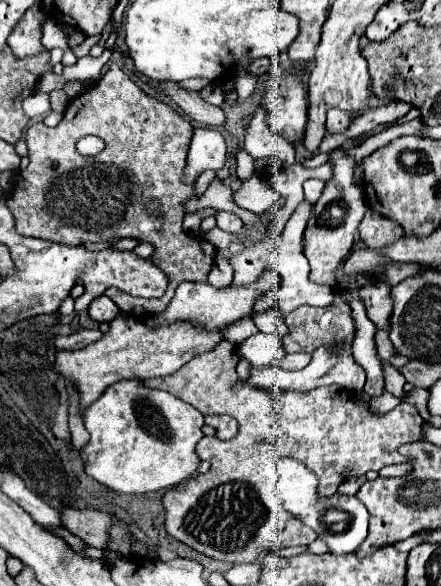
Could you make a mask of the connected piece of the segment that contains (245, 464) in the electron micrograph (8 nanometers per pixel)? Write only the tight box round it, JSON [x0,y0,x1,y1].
[144,341,424,563]

